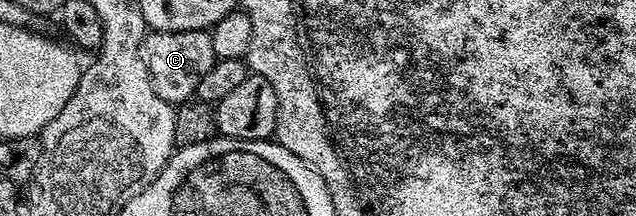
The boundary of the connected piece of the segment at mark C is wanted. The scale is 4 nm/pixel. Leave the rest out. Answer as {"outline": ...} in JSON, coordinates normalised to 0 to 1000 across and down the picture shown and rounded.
{"outline":[[[241,139],[226,162],[226,273],[239,356],[242,426],[248,426],[255,463],[272,481],[288,481],[297,468],[308,431],[311,370],[318,370],[318,352],[324,352],[324,333],[330,333],[330,315],[343,282],[332,153],[325,139],[288,139],[272,157],[259,139]]]}

